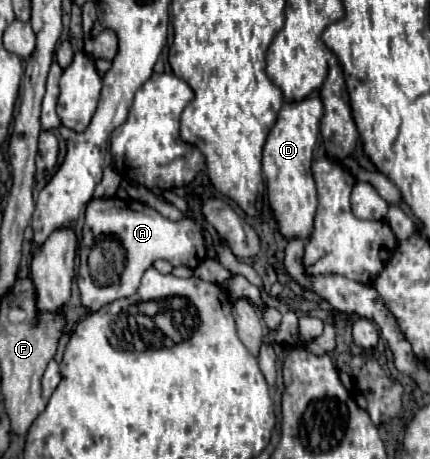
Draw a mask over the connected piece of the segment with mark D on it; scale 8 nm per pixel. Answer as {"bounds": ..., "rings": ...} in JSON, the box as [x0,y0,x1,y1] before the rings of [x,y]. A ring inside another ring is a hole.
{"bounds":[263,92,323,238],"rings":[[[319,92],[309,94],[303,100],[287,100],[271,128],[265,148],[263,148],[263,176],[267,182],[269,204],[273,208],[275,220],[281,226],[285,238],[307,238],[313,230],[313,216],[317,208],[317,192],[311,174],[313,150],[319,136],[319,124],[323,118],[323,102]]]}

